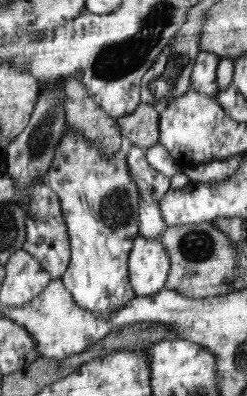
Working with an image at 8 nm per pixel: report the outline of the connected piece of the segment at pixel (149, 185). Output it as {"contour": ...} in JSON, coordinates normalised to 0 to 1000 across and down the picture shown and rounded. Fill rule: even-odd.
{"contour":[[[510,366],[526,437],[547,467],[571,480],[571,588],[595,604],[656,596],[676,568],[656,545],[652,508],[688,482],[688,449],[656,442],[591,399],[591,379],[547,366]]]}

